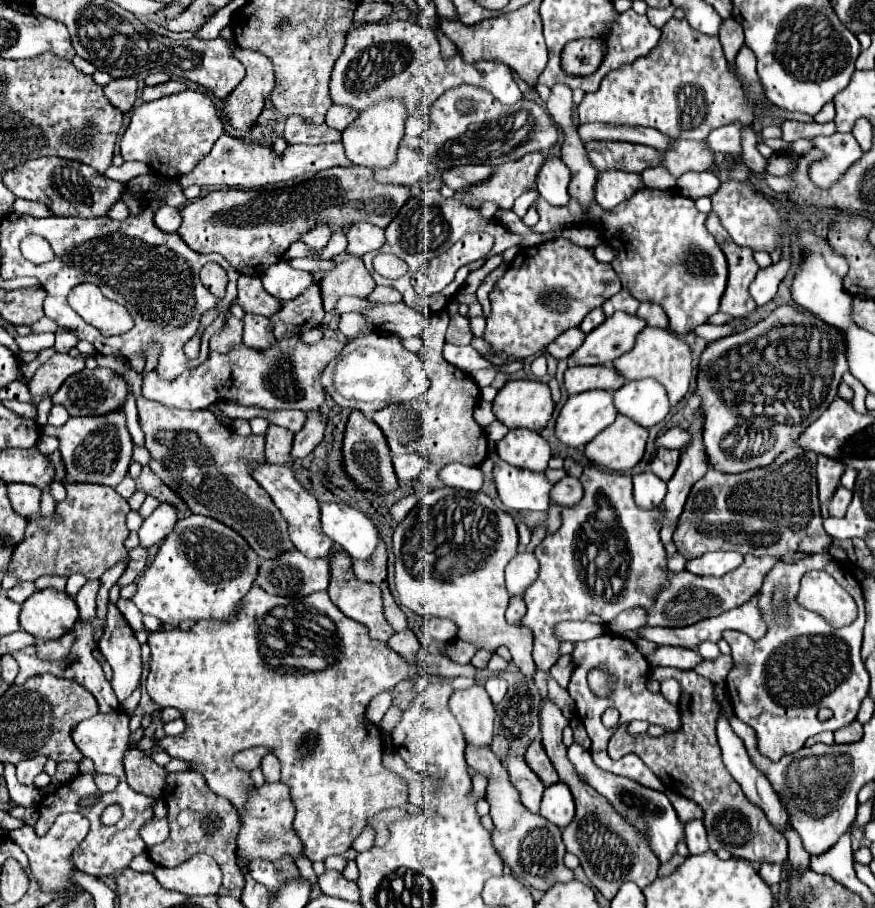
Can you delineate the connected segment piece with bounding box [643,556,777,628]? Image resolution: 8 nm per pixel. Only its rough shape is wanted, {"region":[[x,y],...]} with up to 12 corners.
{"region":[[777,558],[721,578],[667,570],[647,626],[679,628],[745,604]]}

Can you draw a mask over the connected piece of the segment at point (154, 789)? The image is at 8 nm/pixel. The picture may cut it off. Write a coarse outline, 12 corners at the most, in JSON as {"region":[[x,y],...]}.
{"region":[[127,750],[127,784],[145,796],[163,796],[167,770],[143,750]]}

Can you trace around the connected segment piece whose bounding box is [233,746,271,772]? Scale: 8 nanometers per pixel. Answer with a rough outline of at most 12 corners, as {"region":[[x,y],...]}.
{"region":[[265,746],[235,754],[241,770],[259,768],[261,758],[271,754]]}

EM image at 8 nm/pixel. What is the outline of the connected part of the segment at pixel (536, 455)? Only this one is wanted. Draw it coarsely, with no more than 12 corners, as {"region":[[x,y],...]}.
{"region":[[509,430],[497,454],[511,466],[543,472],[547,440],[533,430]]}

